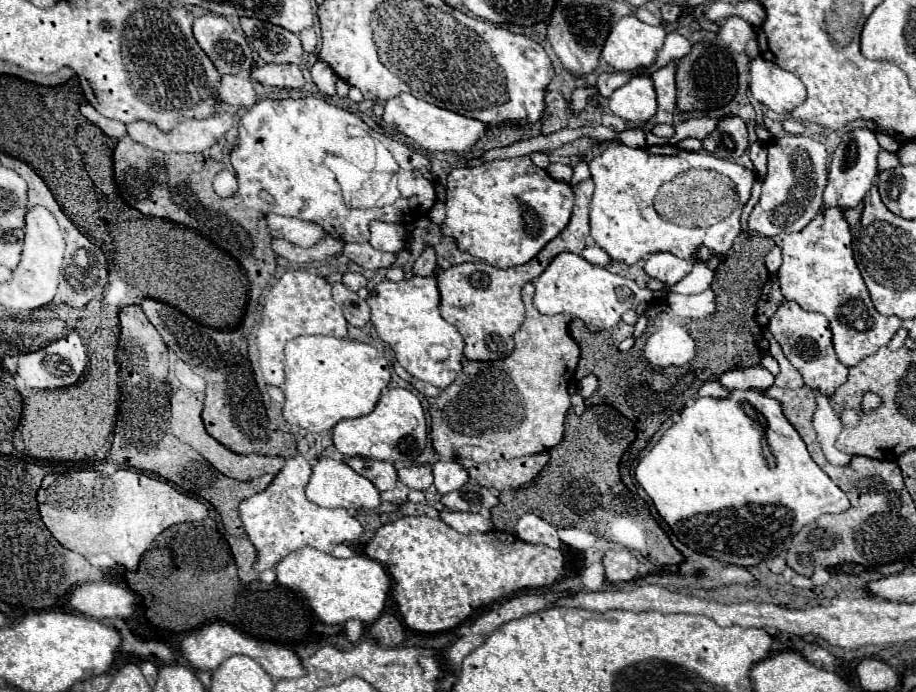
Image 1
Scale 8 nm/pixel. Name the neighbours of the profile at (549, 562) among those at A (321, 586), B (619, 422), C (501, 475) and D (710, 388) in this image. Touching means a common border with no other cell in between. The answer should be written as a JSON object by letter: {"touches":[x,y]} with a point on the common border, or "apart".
{"A":{"touches":[385,569]},"B":{"touches":[503,531]},"C":"apart","D":"apart"}

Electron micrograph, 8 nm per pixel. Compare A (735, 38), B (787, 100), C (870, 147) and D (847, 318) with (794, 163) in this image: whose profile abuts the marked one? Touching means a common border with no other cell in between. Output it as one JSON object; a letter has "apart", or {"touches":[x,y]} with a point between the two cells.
{"A":"apart","B":"apart","C":{"touches":[822,197]},"D":{"touches":[804,227]}}

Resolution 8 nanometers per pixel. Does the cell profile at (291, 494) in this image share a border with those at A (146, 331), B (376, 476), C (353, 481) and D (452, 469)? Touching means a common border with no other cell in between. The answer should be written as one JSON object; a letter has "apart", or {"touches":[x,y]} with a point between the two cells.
{"A":{"touches":[238,508]},"B":"apart","C":{"touches":[315,502]},"D":"apart"}

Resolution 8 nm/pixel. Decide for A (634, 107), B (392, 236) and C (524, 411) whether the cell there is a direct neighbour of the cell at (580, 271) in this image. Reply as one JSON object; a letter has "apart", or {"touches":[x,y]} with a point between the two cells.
{"A":"apart","B":"apart","C":{"touches":[540,311]}}

